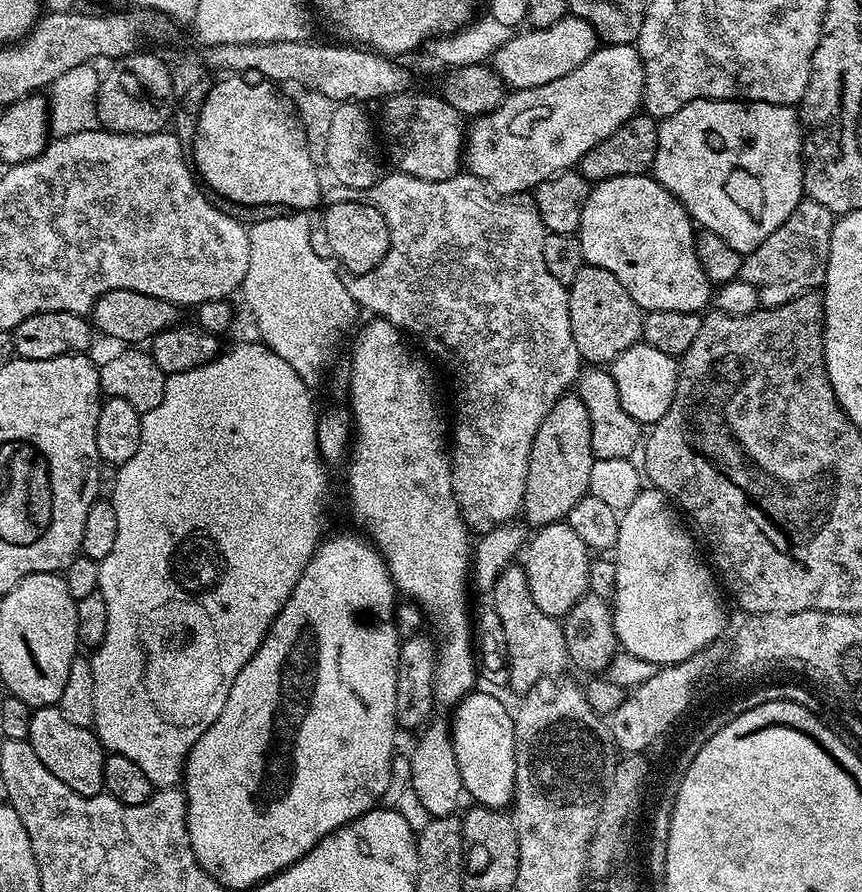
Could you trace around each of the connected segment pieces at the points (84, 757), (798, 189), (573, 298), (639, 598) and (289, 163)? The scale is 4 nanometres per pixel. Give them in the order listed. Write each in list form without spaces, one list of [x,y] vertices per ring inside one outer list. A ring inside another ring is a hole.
[[[36,710],[29,718],[29,746],[38,754],[38,762],[70,790],[85,794],[99,793],[102,788],[102,745],[92,728],[76,728],[66,722],[59,710]]]
[[[695,100],[686,106],[682,106],[682,110],[663,117],[659,121],[659,126],[658,154],[652,163],[654,178],[666,190],[670,190],[670,194],[674,194],[680,199],[688,215],[692,217],[693,221],[700,228],[714,230],[714,234],[718,234],[718,238],[723,238],[730,246],[734,246],[734,250],[738,250],[742,254],[750,253],[759,244],[766,242],[766,238],[770,238],[770,234],[774,234],[774,230],[778,230],[778,226],[782,226],[782,222],[786,222],[786,218],[790,218],[794,206],[798,206],[798,202],[805,199],[802,129],[800,126],[800,118],[795,107],[787,104],[758,102],[757,100],[749,100],[747,102],[743,100]]]
[[[585,263],[582,270],[578,270],[578,278],[567,285],[568,313],[570,314],[570,330],[574,334],[574,346],[578,346],[581,361],[592,366],[608,366],[622,354],[622,350],[630,350],[630,346],[641,343],[644,334],[644,312],[630,298],[626,286],[610,274],[610,270],[602,270],[598,266]]]
[[[645,487],[621,515],[620,533],[614,549],[616,594],[612,604],[612,617],[616,637],[620,639],[620,648],[631,656],[657,666],[680,664],[690,659],[695,652],[704,651],[729,627],[728,616],[724,613],[725,597],[718,587],[717,577],[708,576],[709,565],[705,557],[702,552],[700,557],[691,534],[676,521],[677,513],[674,508],[672,513],[671,507],[673,505],[660,489]]]
[[[220,78],[220,81],[217,79],[215,83],[213,83],[212,88],[206,94],[206,102],[202,106],[200,117],[198,118],[196,137],[193,138],[190,145],[190,160],[194,165],[195,171],[198,173],[199,179],[203,181],[205,185],[208,183],[218,195],[225,196],[225,198],[232,204],[281,204],[281,206],[284,207],[281,209],[284,210],[308,210],[304,208],[309,208],[309,210],[315,209],[322,200],[322,191],[320,192],[320,176],[316,173],[315,162],[317,161],[314,159],[314,155],[309,151],[305,151],[303,147],[304,140],[301,135],[302,126],[300,125],[300,117],[298,117],[297,113],[294,111],[293,105],[289,103],[289,101],[287,104],[287,102],[284,101],[274,89],[272,89],[275,87],[273,87],[271,83],[256,82],[260,84],[251,84],[248,80],[251,79]]]

